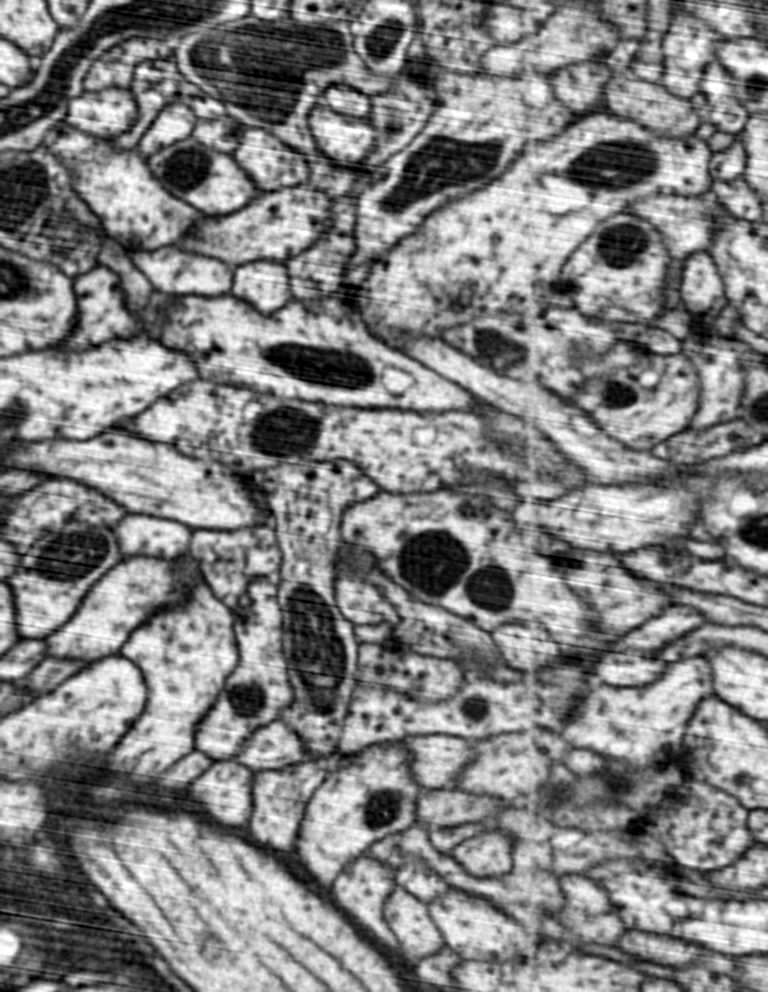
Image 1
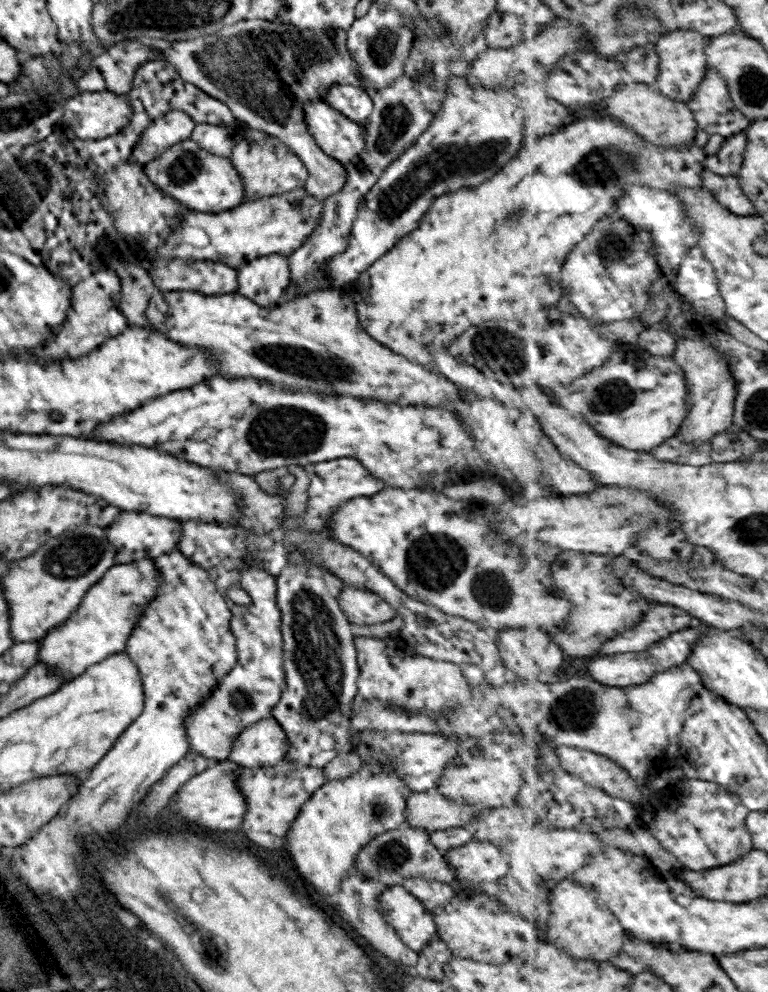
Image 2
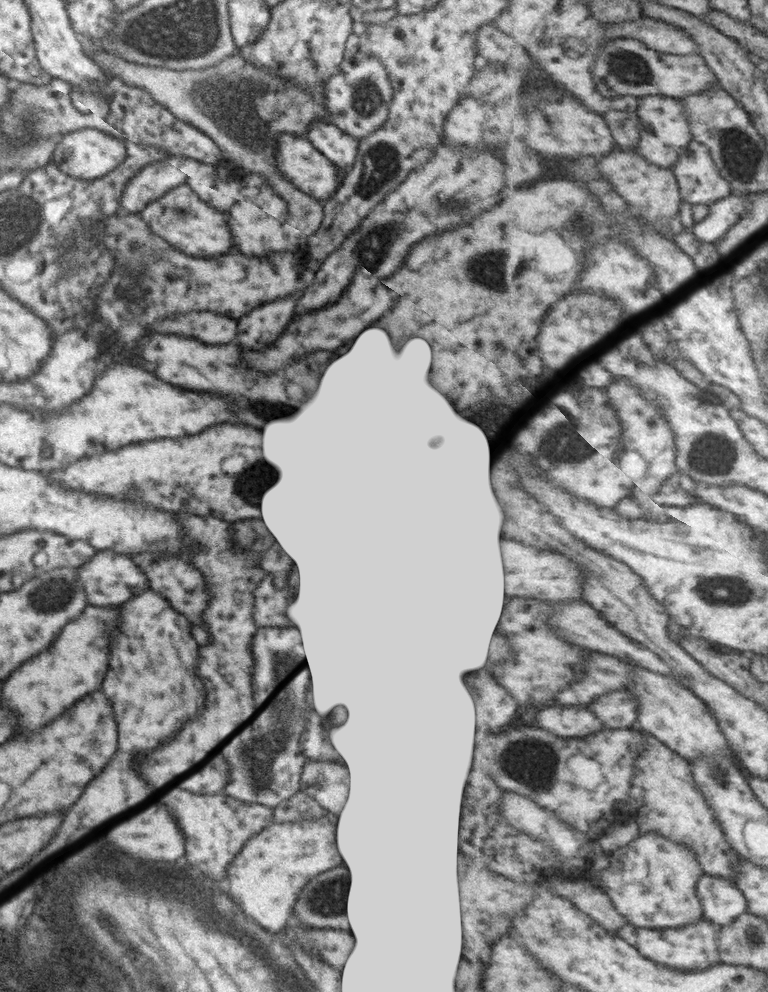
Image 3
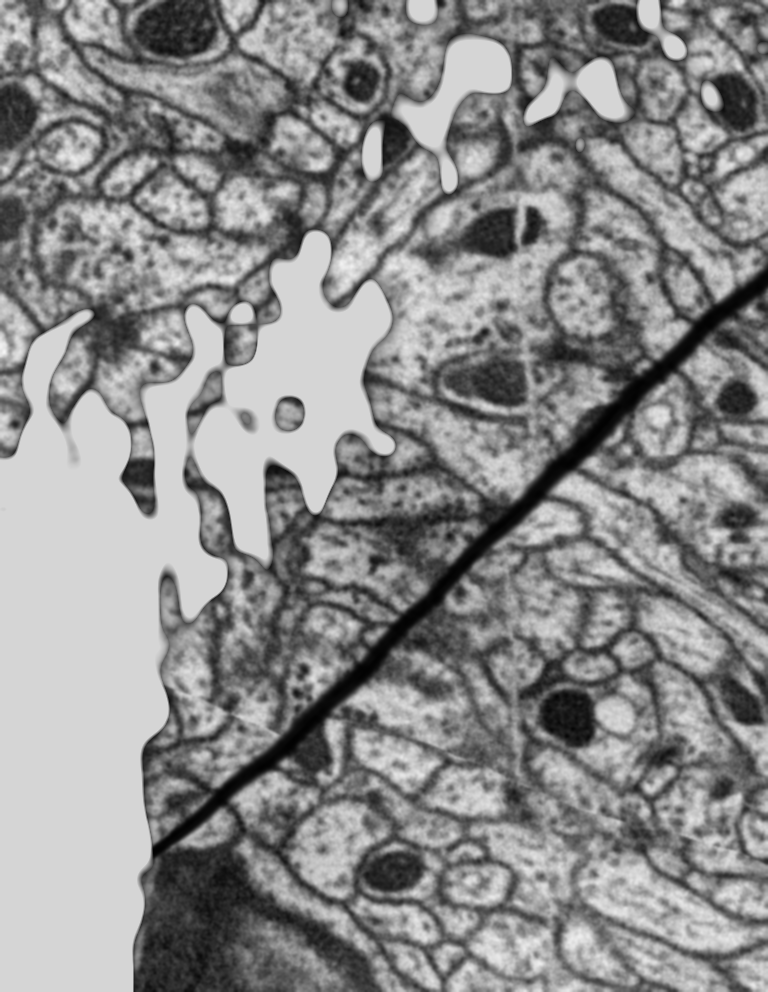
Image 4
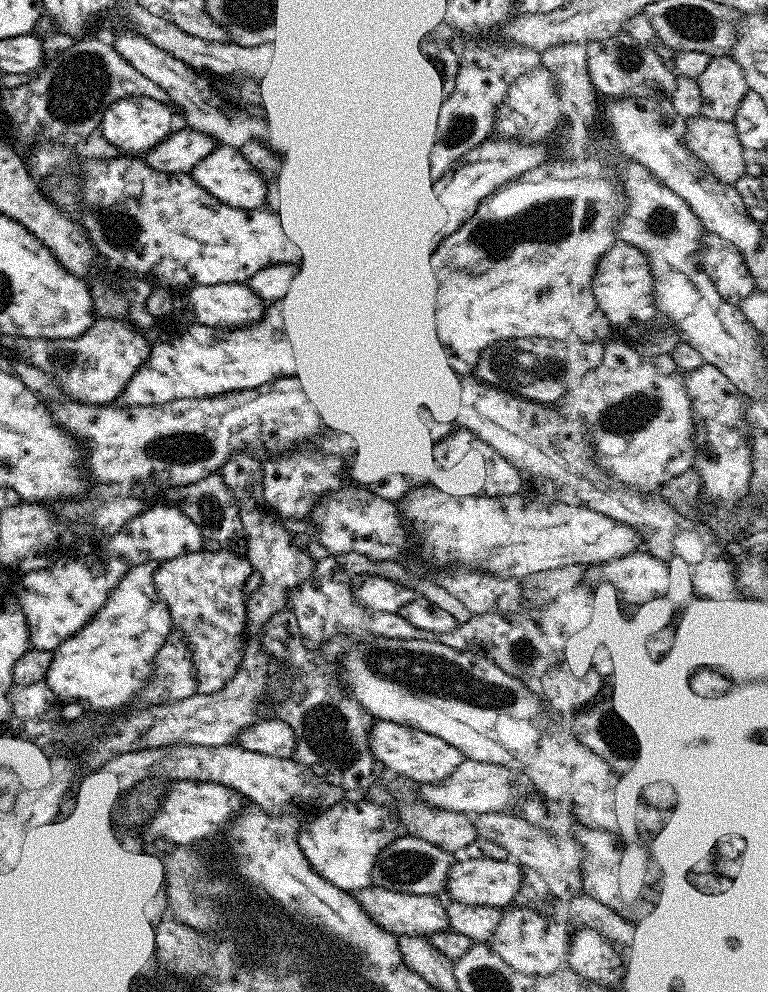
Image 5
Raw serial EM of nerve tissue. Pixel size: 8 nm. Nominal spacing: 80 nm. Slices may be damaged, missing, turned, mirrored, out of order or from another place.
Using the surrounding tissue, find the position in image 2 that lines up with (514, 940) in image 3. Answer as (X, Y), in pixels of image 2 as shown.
(569, 890)

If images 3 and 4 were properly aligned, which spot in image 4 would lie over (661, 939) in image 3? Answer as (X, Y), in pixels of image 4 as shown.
(733, 885)

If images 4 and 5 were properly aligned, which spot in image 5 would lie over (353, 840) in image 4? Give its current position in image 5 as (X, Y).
(376, 834)

